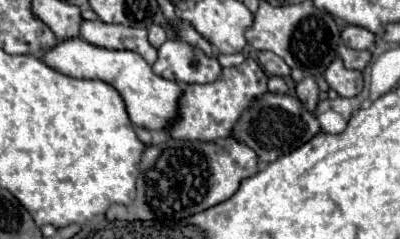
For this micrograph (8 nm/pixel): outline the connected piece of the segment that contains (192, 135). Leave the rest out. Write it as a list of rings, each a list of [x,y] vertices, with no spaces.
[[[247,58],[243,64],[233,68],[223,68],[219,80],[209,84],[189,84],[183,90],[179,100],[179,122],[171,124],[169,134],[173,138],[187,138],[187,140],[219,140],[229,138],[233,132],[235,122],[239,120],[241,112],[253,104],[253,100],[267,92],[267,74],[263,68],[253,60]]]

